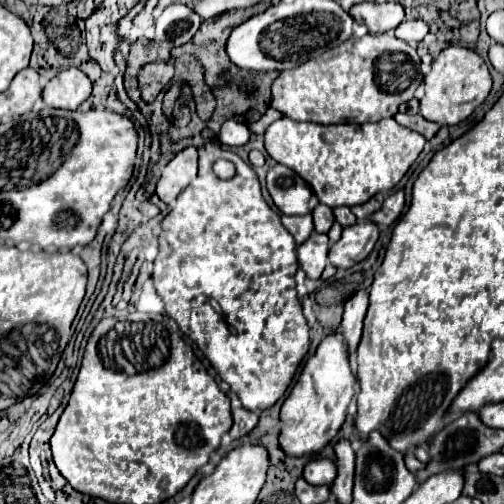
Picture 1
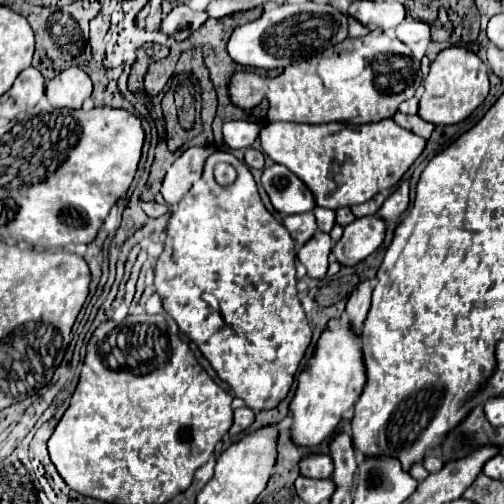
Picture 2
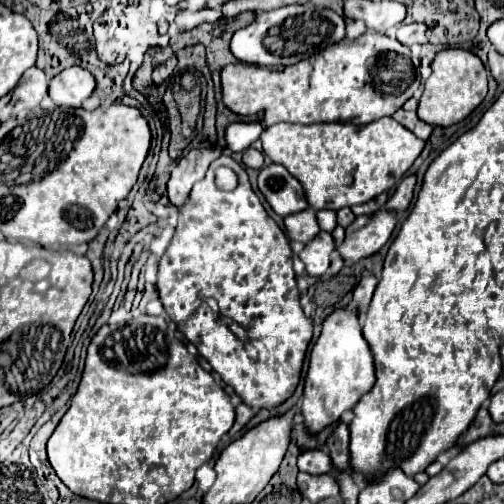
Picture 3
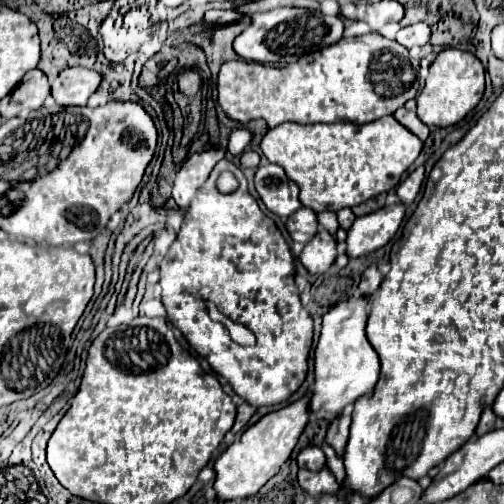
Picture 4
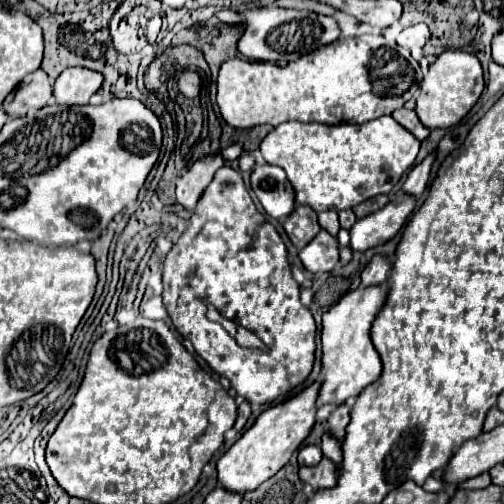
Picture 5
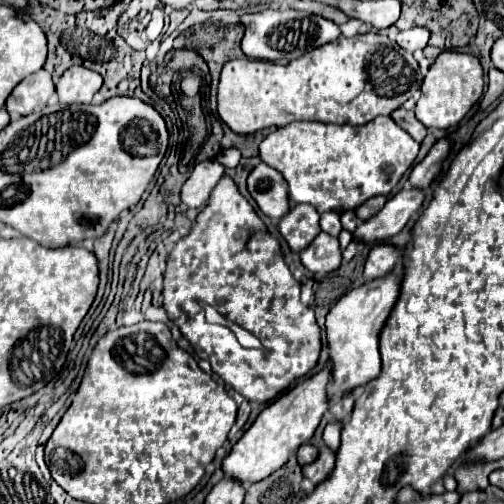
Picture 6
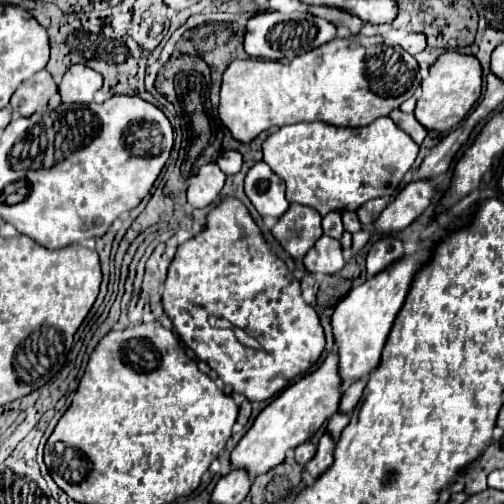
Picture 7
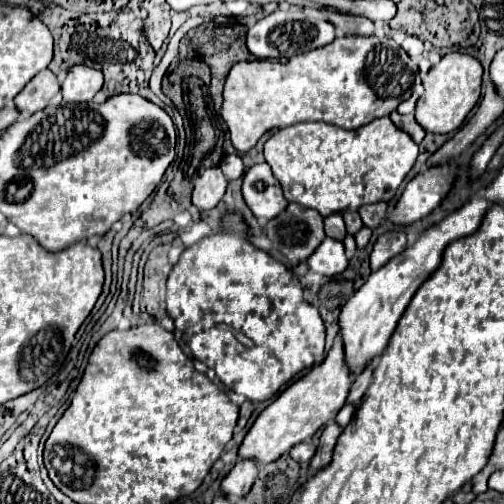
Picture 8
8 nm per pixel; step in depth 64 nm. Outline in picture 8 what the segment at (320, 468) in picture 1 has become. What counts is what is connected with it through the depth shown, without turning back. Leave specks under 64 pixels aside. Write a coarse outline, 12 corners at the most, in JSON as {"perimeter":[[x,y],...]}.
{"perimeter":[[300,442],[290,450],[296,462],[310,462],[316,446]]}

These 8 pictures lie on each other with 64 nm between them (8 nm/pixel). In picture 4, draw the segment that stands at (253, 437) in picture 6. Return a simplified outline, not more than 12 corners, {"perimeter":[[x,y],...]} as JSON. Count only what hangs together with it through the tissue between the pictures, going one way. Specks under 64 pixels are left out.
{"perimeter":[[308,396],[266,414],[214,462],[214,498],[254,496],[308,424]]}

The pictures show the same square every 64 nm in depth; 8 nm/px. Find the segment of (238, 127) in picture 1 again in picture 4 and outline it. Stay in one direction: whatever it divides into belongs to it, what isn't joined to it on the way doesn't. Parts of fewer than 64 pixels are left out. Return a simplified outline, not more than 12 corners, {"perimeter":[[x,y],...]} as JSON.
{"perimeter":[[234,128],[228,152],[238,156],[250,146],[252,132]]}

